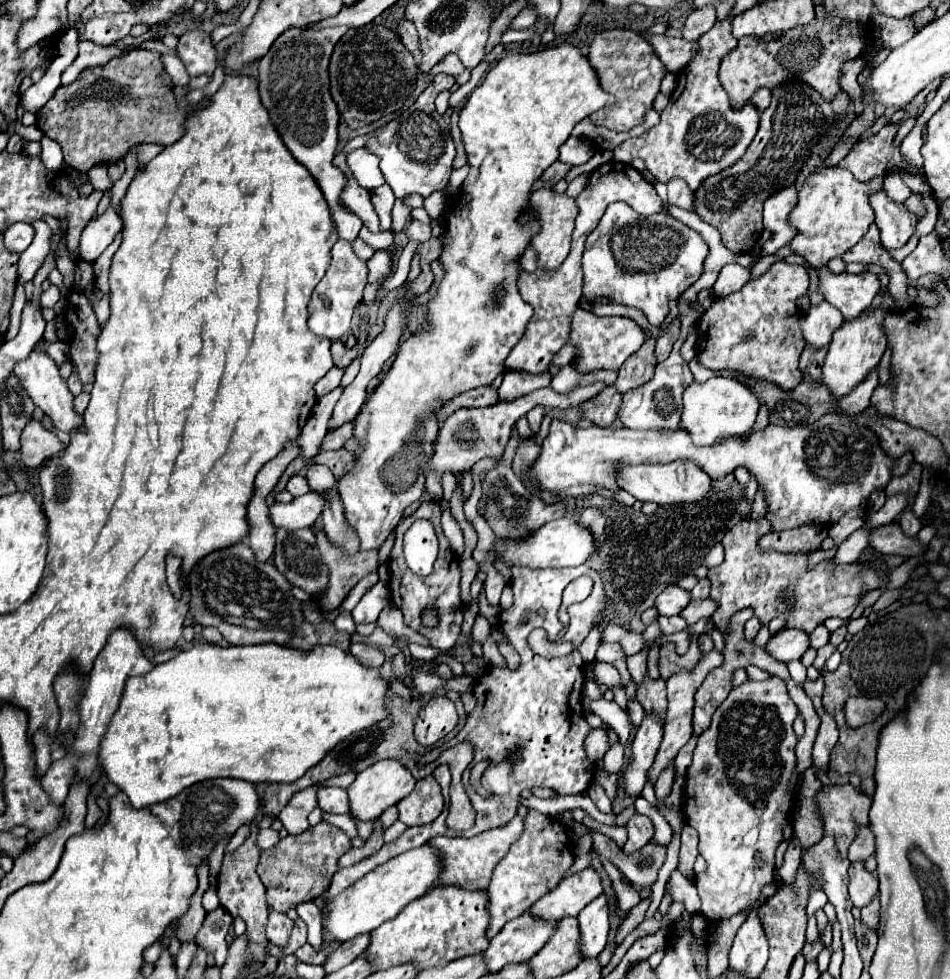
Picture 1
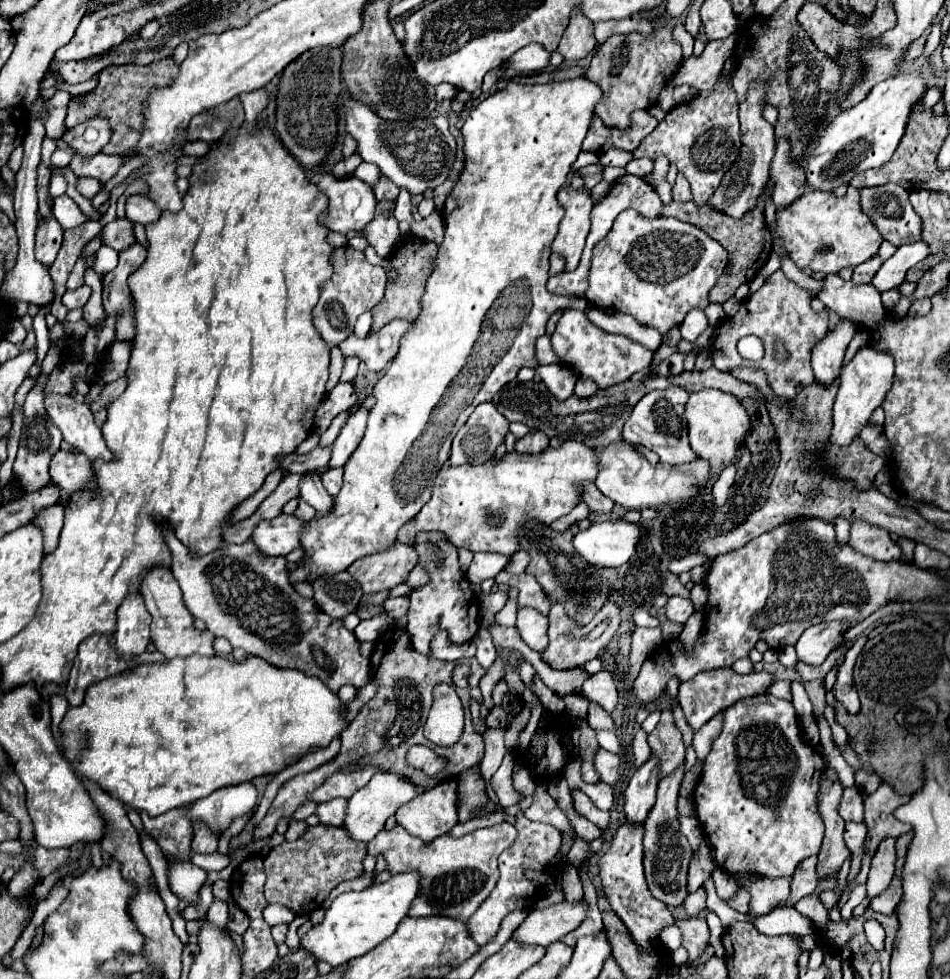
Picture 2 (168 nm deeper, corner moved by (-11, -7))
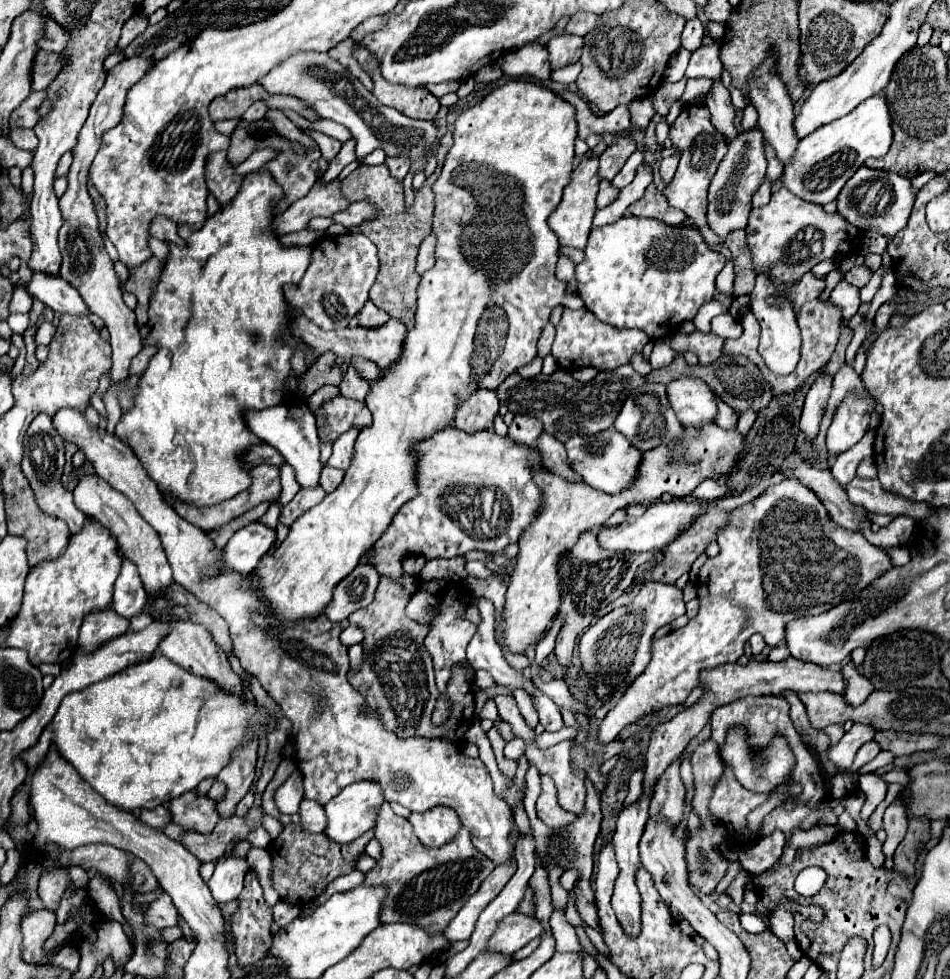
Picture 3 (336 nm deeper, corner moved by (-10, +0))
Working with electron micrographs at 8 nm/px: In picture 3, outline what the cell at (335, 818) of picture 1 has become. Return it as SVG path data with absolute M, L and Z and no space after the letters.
M384 801L378 822L374 828L374 838L382 846L382 858L366 874L366 886L386 884L388 898L382 912L382 922L410 922L418 924L430 932L444 930L458 910L468 902L468 898L480 888L486 876L494 870L494 862L488 862L484 854L472 848L472 838L464 826L458 830L456 838L440 848L428 848L418 842L412 834L412 826L406 818L396 816L390 804Z

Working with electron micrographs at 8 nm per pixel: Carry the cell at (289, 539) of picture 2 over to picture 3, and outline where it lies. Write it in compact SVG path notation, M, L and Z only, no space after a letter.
M262 522L248 524L240 528L230 542L224 546L224 564L228 570L248 574L252 572L260 558L276 544L276 530Z

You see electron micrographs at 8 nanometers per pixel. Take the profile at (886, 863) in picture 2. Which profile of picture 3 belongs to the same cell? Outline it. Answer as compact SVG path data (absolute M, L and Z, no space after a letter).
M894 802L886 808L884 812L884 830L886 830L886 840L882 846L882 852L886 856L886 860L892 858L896 846L902 842L904 834L908 828L908 816L906 816L906 808L900 802Z

